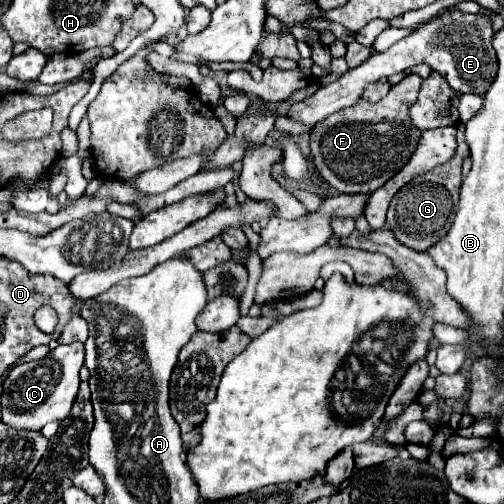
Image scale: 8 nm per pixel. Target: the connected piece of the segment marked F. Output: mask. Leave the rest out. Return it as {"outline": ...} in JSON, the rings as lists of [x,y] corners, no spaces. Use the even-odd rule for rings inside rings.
{"outline":[[[410,74],[400,84],[392,86],[388,96],[384,96],[382,100],[378,102],[358,100],[354,106],[348,106],[342,112],[334,112],[332,116],[316,124],[310,132],[310,156],[318,170],[318,176],[328,186],[336,188],[342,194],[370,194],[378,190],[382,184],[386,184],[410,160],[420,140],[422,132],[414,128],[410,122],[410,106],[416,102],[420,84],[422,84],[422,78],[418,74]]]}

